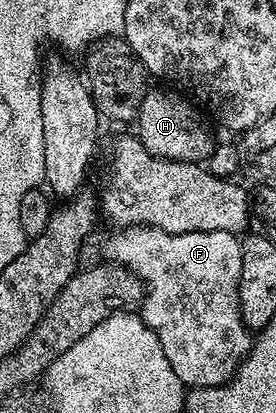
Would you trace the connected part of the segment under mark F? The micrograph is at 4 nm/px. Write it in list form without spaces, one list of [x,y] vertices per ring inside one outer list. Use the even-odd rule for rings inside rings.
[[[130,226],[119,229],[116,235],[108,242],[107,257],[113,263],[124,266],[134,276],[138,276],[143,282],[145,295],[143,302],[138,307],[138,313],[148,327],[158,336],[158,344],[162,344],[162,352],[166,352],[166,360],[170,360],[170,368],[174,368],[174,376],[178,376],[185,387],[203,388],[205,386],[222,386],[229,382],[236,374],[236,369],[248,355],[244,346],[240,346],[240,330],[244,325],[240,315],[240,277],[242,276],[242,256],[244,255],[243,245],[238,241],[237,235],[230,232],[182,232],[171,234],[157,226]],[[232,354],[232,366],[224,366],[224,358]]]

